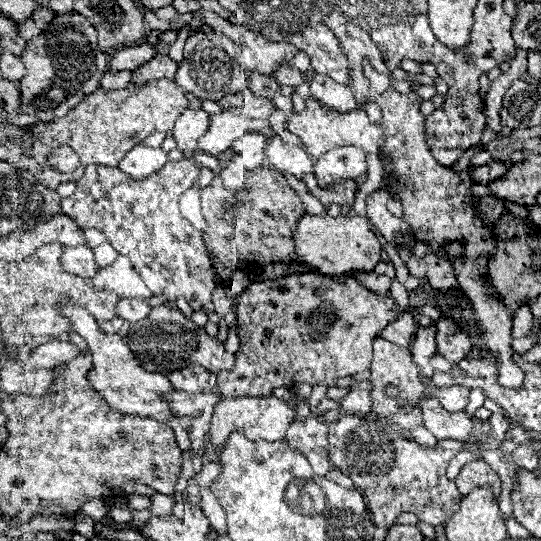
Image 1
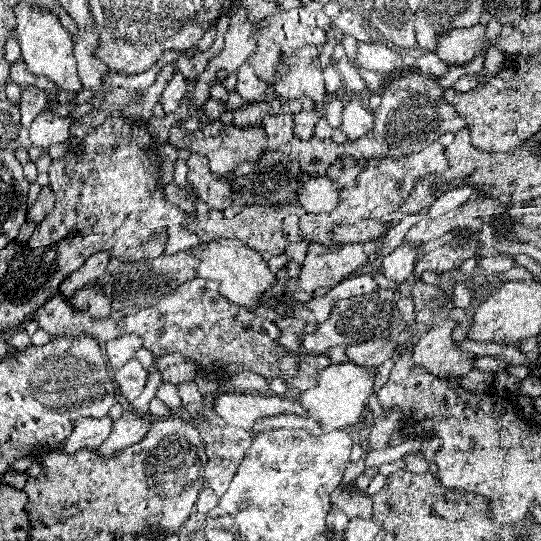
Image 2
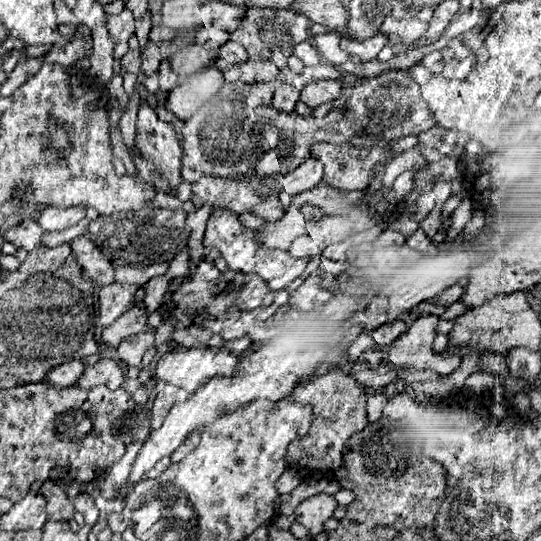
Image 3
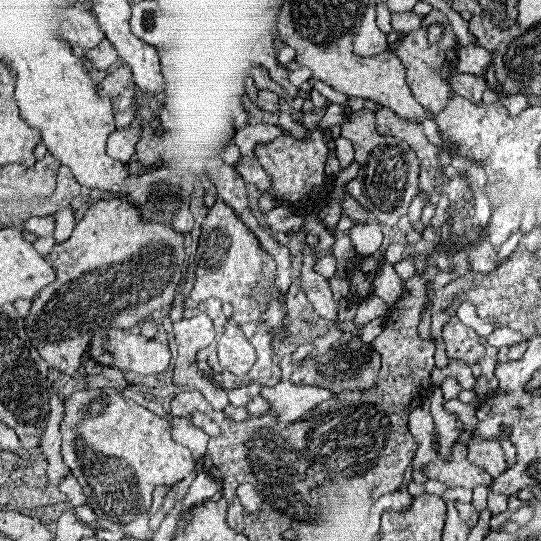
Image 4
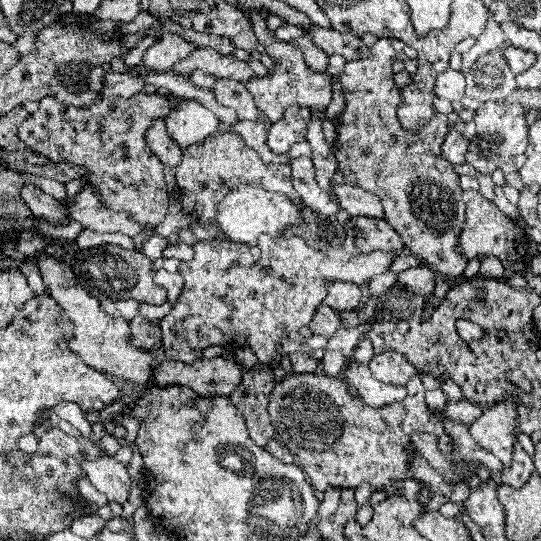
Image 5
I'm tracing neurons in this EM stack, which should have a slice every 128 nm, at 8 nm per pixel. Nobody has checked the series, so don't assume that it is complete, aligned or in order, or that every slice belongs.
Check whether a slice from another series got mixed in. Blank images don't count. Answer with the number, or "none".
4

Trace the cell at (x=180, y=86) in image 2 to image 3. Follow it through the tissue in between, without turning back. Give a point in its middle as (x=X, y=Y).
(x=121, y=29)

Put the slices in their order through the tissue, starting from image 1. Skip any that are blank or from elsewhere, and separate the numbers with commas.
1, 5, 2, 3

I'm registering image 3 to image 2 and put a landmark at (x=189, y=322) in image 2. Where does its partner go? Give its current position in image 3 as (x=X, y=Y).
(x=176, y=287)

